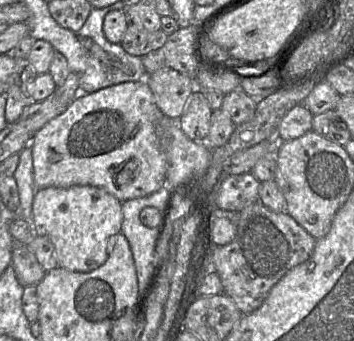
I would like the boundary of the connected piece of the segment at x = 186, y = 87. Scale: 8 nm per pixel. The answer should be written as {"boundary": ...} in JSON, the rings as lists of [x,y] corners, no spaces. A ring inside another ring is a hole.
{"boundary":[[[169,67],[147,75],[157,107],[167,117],[179,119],[196,89],[194,79]]]}

